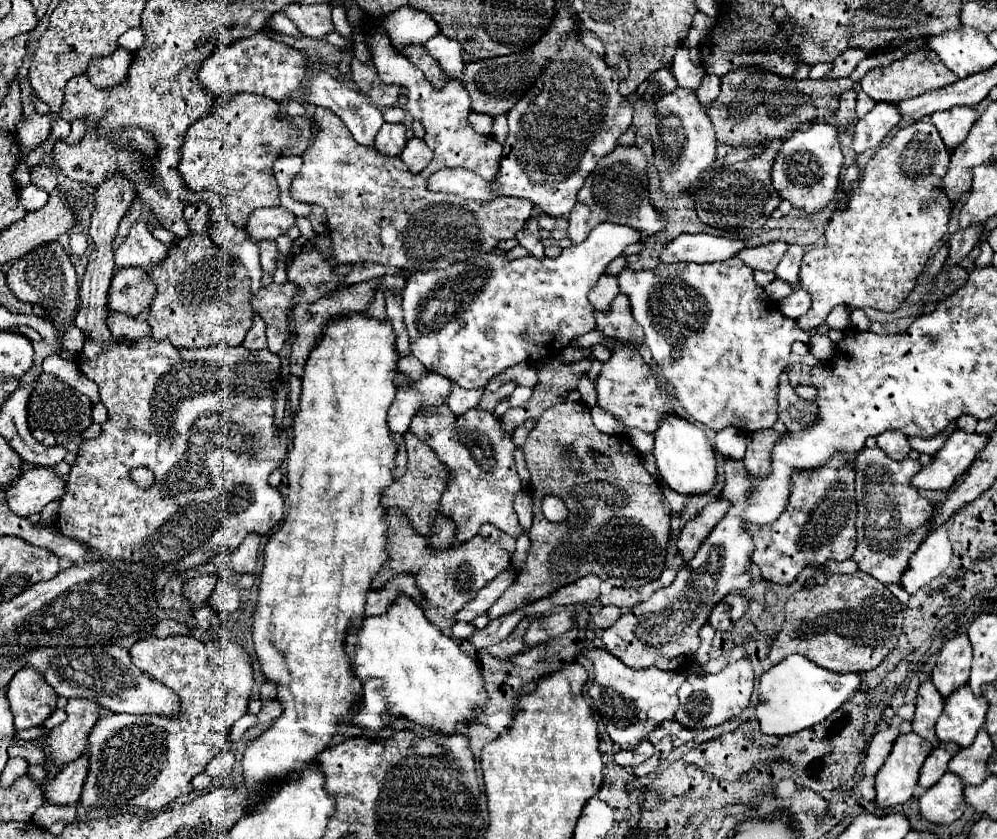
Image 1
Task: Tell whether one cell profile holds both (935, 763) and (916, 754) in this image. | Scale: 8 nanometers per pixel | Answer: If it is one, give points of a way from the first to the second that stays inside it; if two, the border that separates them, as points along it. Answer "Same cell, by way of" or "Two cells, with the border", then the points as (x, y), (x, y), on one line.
Two cells, with the border (919, 789), (918, 780), (921, 767), (923, 766), (925, 759), (927, 759), (927, 757), (931, 754), (931, 751), (933, 751), (934, 748)

